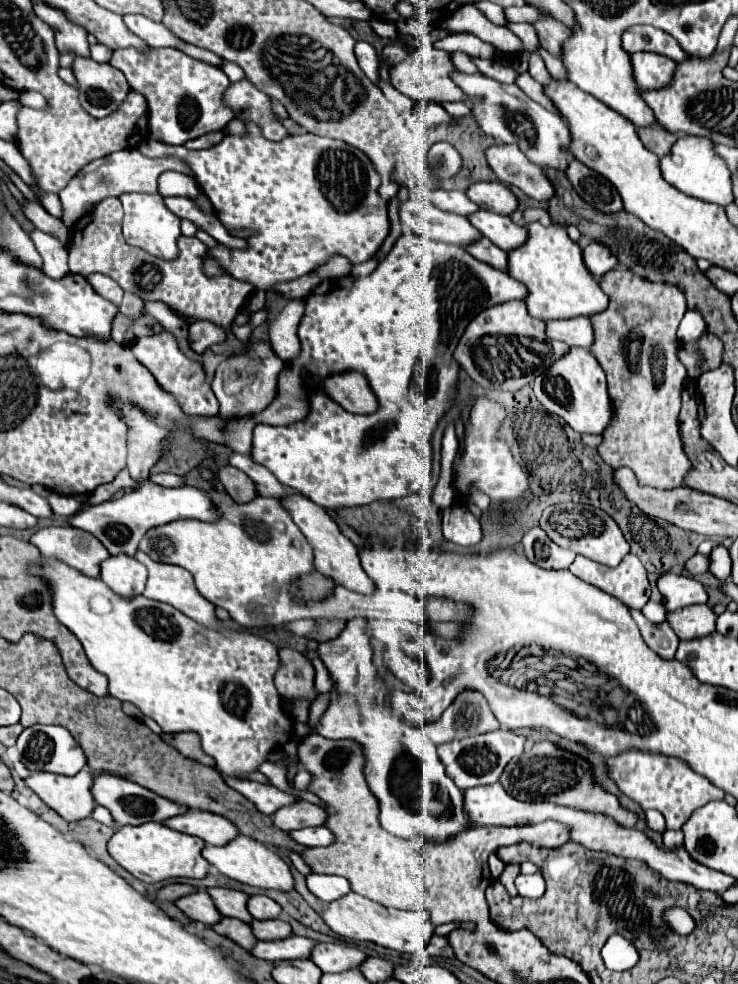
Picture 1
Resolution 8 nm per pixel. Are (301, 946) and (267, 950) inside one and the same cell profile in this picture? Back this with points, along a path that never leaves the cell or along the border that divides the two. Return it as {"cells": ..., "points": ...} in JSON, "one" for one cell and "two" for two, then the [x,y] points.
{"cells":"one","points":[[284,952]]}

